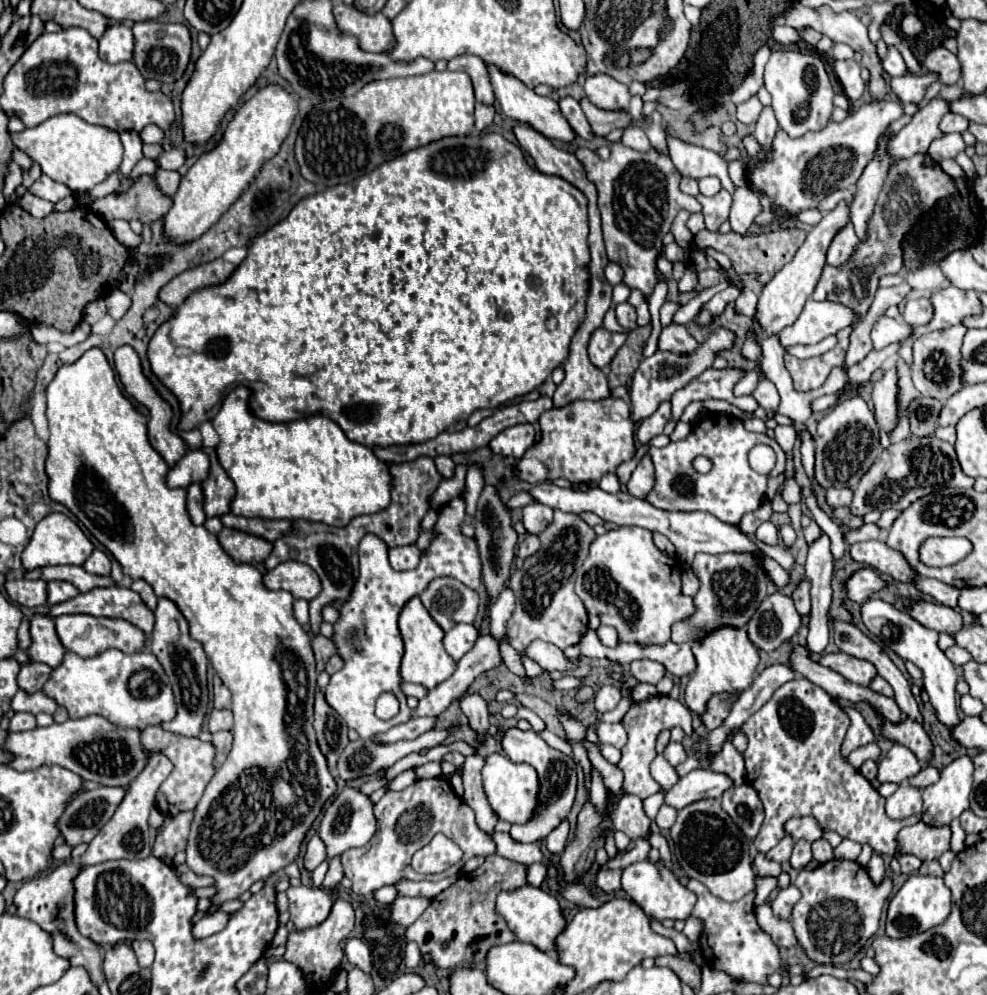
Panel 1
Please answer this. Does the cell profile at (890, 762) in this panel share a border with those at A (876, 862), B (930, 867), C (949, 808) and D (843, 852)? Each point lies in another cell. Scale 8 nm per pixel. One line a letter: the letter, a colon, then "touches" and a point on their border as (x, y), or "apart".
A: apart
B: apart
C: apart
D: apart

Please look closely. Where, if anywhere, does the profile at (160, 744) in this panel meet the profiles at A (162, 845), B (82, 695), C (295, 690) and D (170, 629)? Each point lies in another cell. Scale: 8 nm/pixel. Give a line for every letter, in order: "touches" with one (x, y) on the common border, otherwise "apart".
A: touches (179, 813)
B: touches (149, 725)
C: touches (204, 789)
D: touches (177, 733)

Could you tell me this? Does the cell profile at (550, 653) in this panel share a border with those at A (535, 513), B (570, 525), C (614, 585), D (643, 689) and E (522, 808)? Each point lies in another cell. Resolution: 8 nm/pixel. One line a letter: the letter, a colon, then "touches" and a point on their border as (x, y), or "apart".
A: apart
B: touches (546, 641)
C: apart
D: apart
E: apart

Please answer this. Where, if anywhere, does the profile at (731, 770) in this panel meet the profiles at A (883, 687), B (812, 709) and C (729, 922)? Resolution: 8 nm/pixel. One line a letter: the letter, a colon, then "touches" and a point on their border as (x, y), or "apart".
A: apart
B: touches (745, 767)
C: apart

